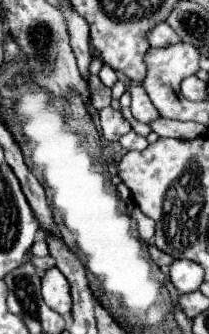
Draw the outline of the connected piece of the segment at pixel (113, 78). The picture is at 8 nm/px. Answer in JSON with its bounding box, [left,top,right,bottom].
[99,64,118,88]

